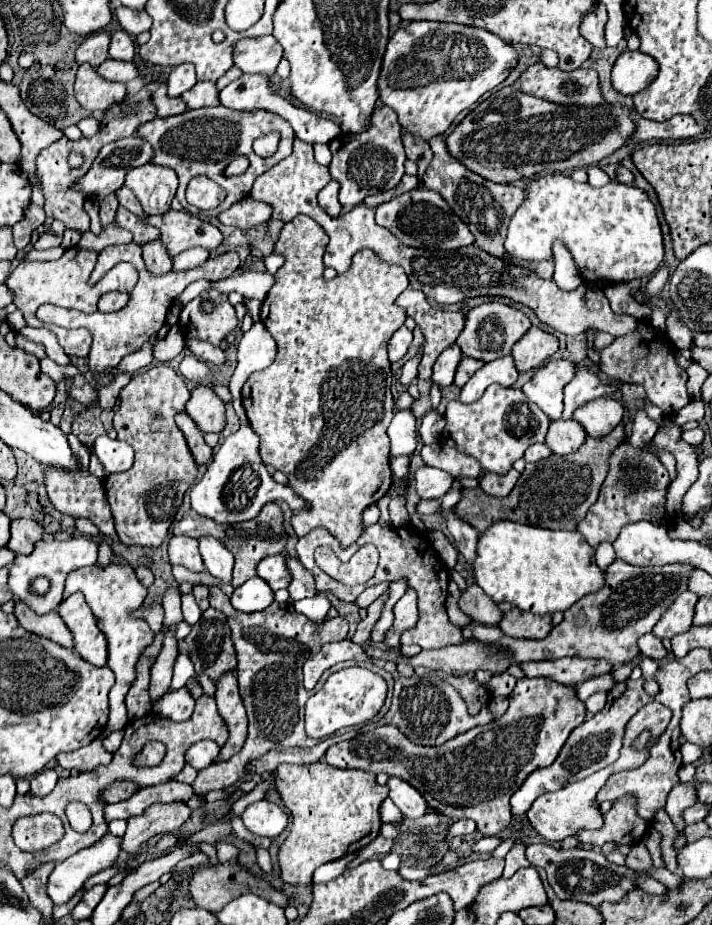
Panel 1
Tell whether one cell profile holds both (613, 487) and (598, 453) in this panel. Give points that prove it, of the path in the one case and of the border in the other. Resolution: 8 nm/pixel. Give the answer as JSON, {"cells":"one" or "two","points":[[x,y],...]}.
{"cells":"two","points":[[576,530],[576,524],[587,516],[589,509],[598,499],[600,488],[607,476],[608,460],[611,453],[626,438]]}

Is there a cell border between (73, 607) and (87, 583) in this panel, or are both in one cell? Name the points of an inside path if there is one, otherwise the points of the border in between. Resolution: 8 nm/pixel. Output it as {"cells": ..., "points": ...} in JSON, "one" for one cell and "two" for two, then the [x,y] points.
{"cells":"two","points":[[66,596],[78,592],[85,596],[90,610],[93,612],[94,620],[97,622],[98,630],[102,631],[106,639],[106,666]]}

